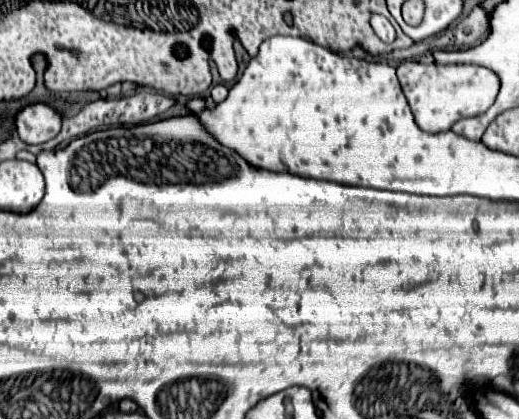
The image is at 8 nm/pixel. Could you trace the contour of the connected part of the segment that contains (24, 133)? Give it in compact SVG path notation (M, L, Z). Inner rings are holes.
M28 104L16 114L16 132L28 144L42 144L62 128L62 116L48 104Z

